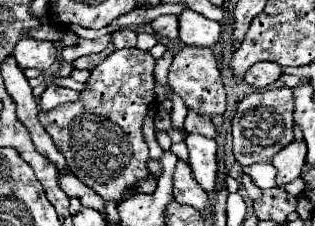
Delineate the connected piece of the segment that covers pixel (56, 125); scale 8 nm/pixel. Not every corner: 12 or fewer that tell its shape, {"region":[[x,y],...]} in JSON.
{"region":[[118,49],[80,101],[38,115],[68,169],[120,201],[148,177],[148,51]]}

